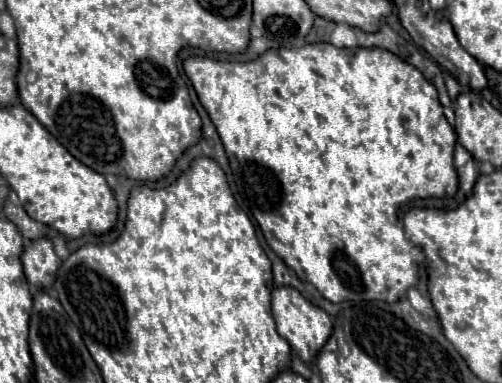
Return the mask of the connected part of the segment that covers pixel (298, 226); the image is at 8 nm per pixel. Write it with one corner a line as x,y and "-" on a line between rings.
319,42
319,44
305,44
301,48
281,48
281,50
267,50
263,56
259,56
253,62
219,62
211,58
189,58
187,64
187,76
203,104
203,108
209,112
211,122
215,124
225,152
229,156
229,164
235,176
235,184
241,196
249,200
249,210
253,218
257,220
267,244
271,250
281,256
281,260
295,270
301,280
311,282
317,286
317,290
331,300
333,304
351,300
351,302
397,302
405,298
405,292
419,282
419,268
427,262
421,248
415,246
403,232
403,226
399,222
399,210
415,200
415,198
451,198
457,194
459,180
457,170
453,166
453,150
455,150
455,130
443,116
443,106
437,98
437,90
433,84
429,84
415,66
395,58
395,54
381,50
381,48
335,48
333,44

